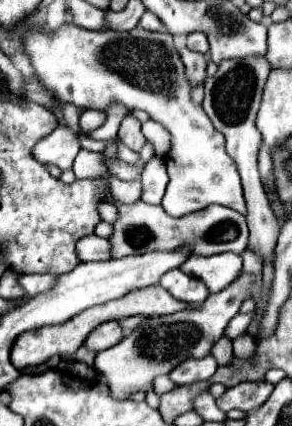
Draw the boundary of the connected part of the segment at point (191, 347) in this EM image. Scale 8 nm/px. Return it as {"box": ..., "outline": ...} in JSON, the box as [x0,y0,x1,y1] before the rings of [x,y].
{"box":[94,273,254,399],"outline":[[[240,273],[240,277],[220,293],[210,293],[208,301],[204,301],[202,307],[184,309],[162,317],[150,317],[130,335],[126,335],[118,345],[96,353],[94,367],[108,379],[112,397],[128,399],[130,393],[146,391],[148,387],[152,387],[152,379],[156,375],[170,373],[180,361],[188,357],[204,357],[212,349],[214,341],[222,337],[224,327],[238,313],[242,301],[252,297],[252,291],[254,277],[250,273]]]}

